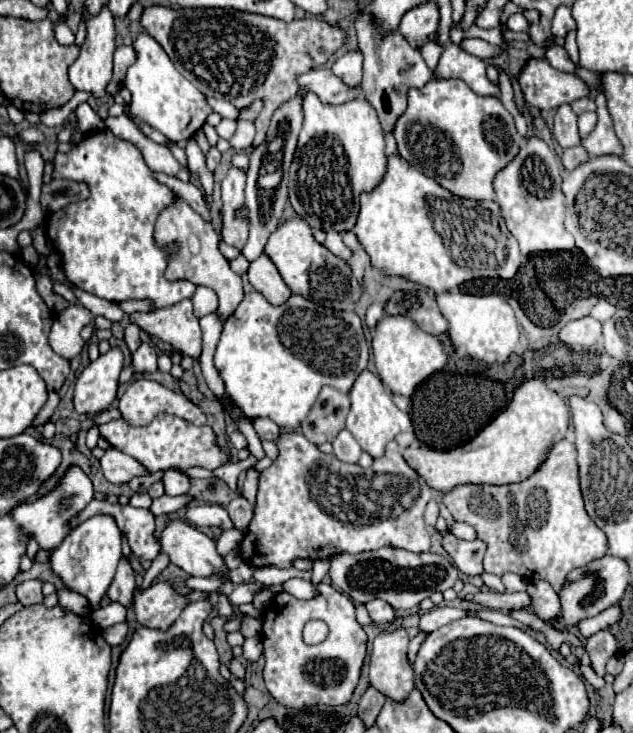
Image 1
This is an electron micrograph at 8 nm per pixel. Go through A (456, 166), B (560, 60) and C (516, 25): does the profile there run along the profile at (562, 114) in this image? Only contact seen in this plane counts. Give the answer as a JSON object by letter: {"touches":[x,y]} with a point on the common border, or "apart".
{"A":"apart","B":"apart","C":"apart"}

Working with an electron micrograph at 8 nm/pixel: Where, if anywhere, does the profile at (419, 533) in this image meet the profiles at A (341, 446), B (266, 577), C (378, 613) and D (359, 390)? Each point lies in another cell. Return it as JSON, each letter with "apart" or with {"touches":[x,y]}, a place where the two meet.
{"A":{"touches":[343,461]},"B":{"touches":[274,567]},"C":"apart","D":{"touches":[384,450]}}

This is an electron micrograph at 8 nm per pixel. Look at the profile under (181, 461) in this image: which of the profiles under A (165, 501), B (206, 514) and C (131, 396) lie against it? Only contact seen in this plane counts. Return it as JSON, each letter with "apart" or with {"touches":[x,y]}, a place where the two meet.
{"A":"apart","B":"apart","C":{"touches":[159,413]}}

